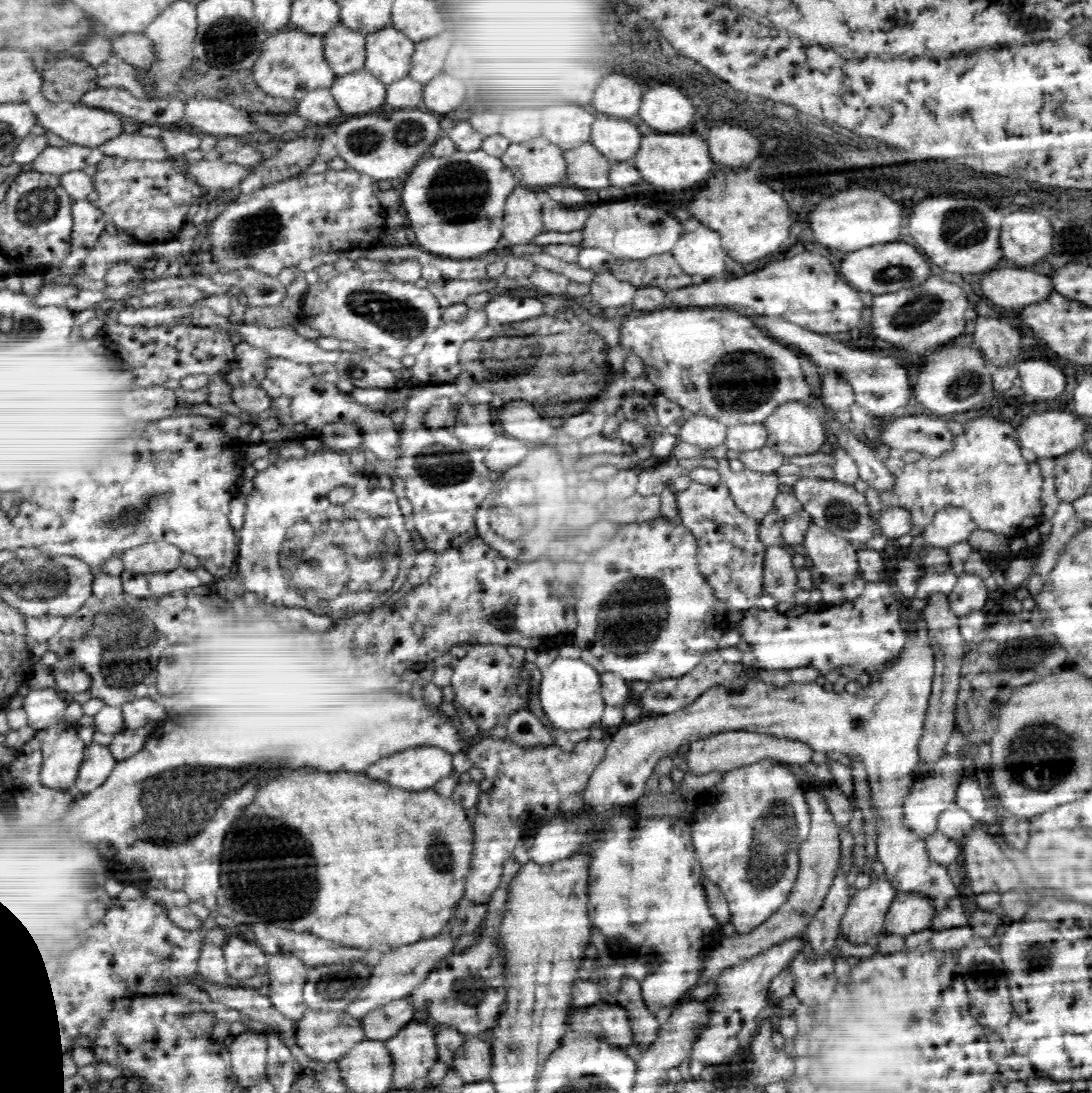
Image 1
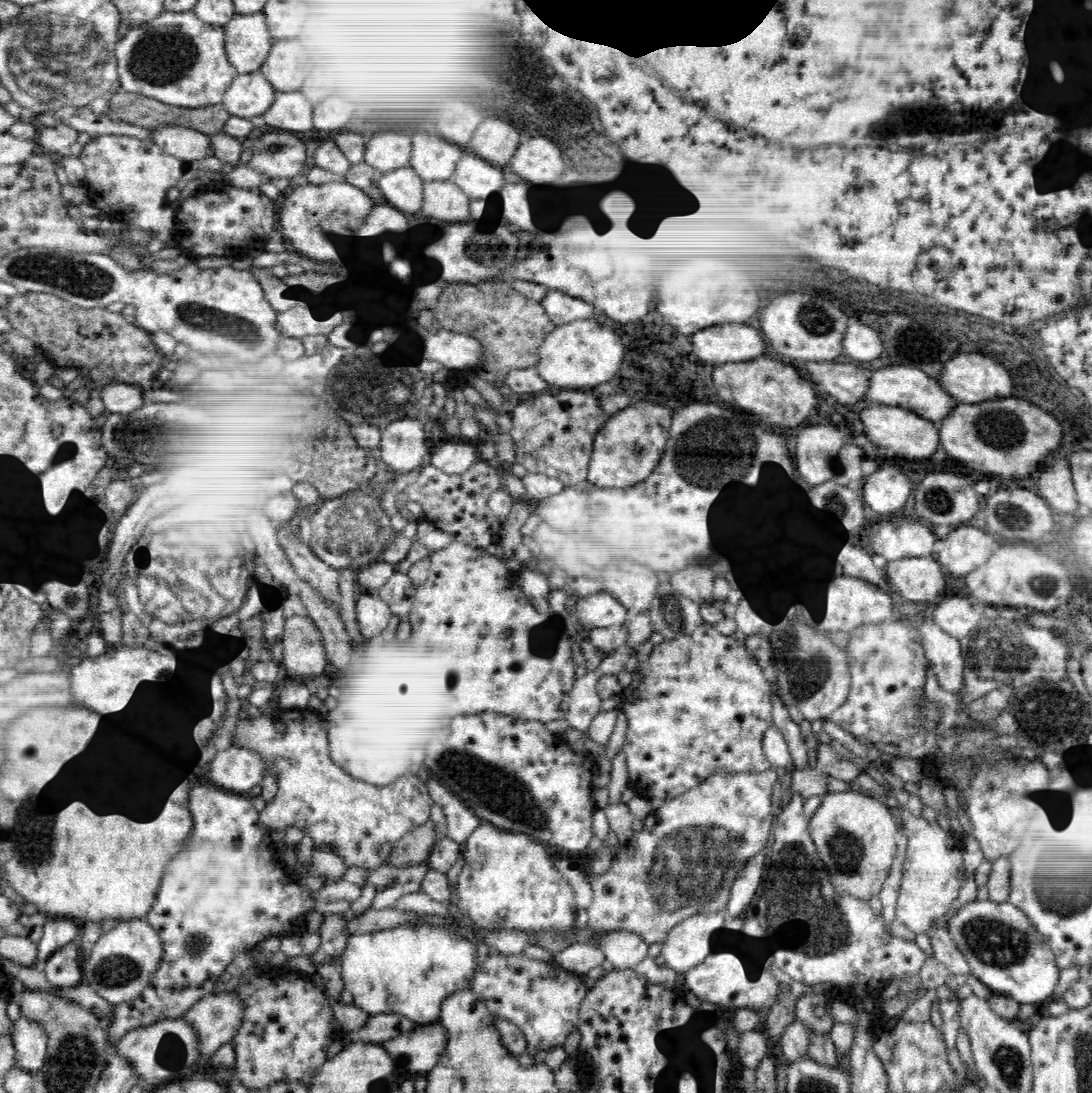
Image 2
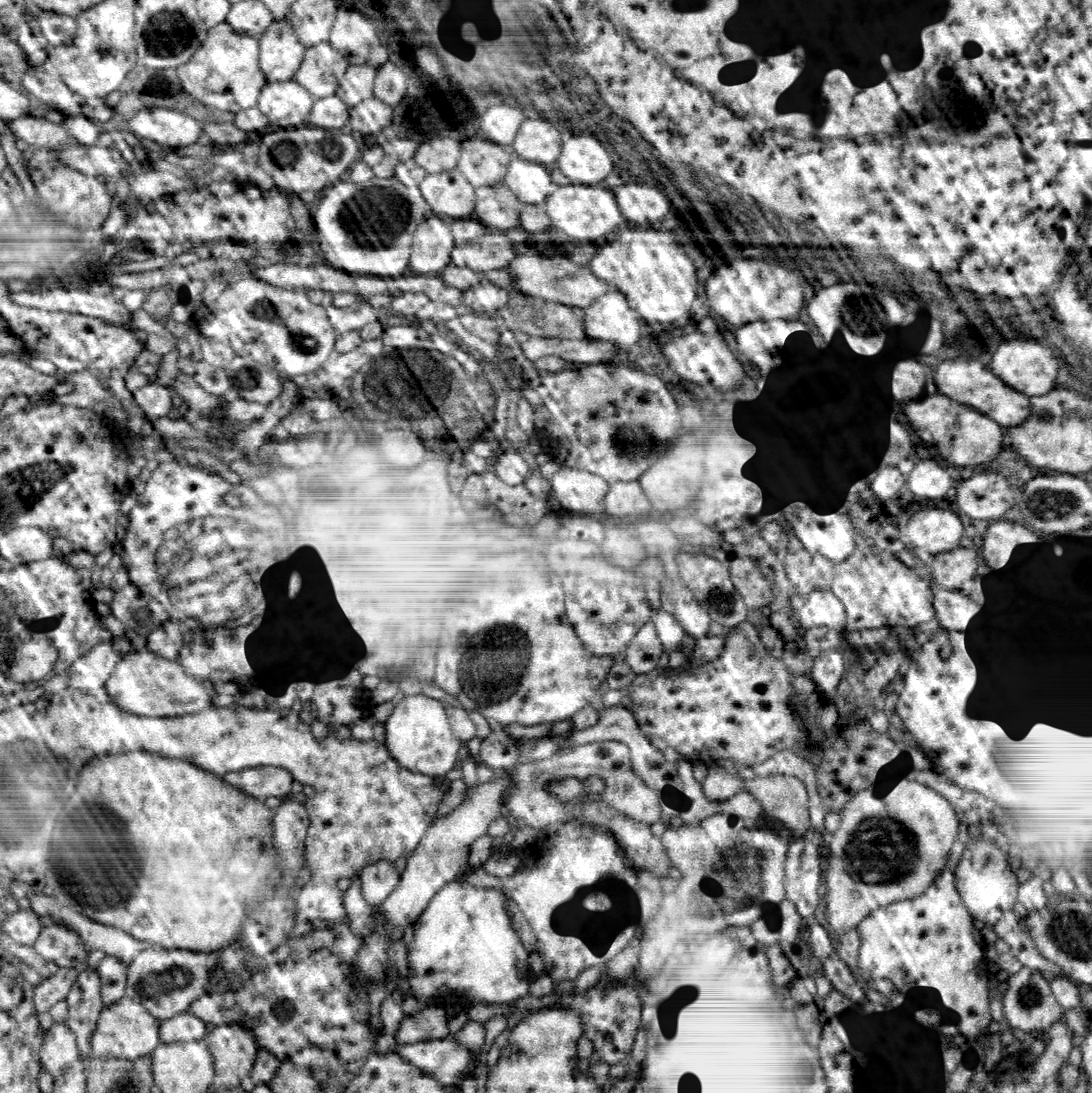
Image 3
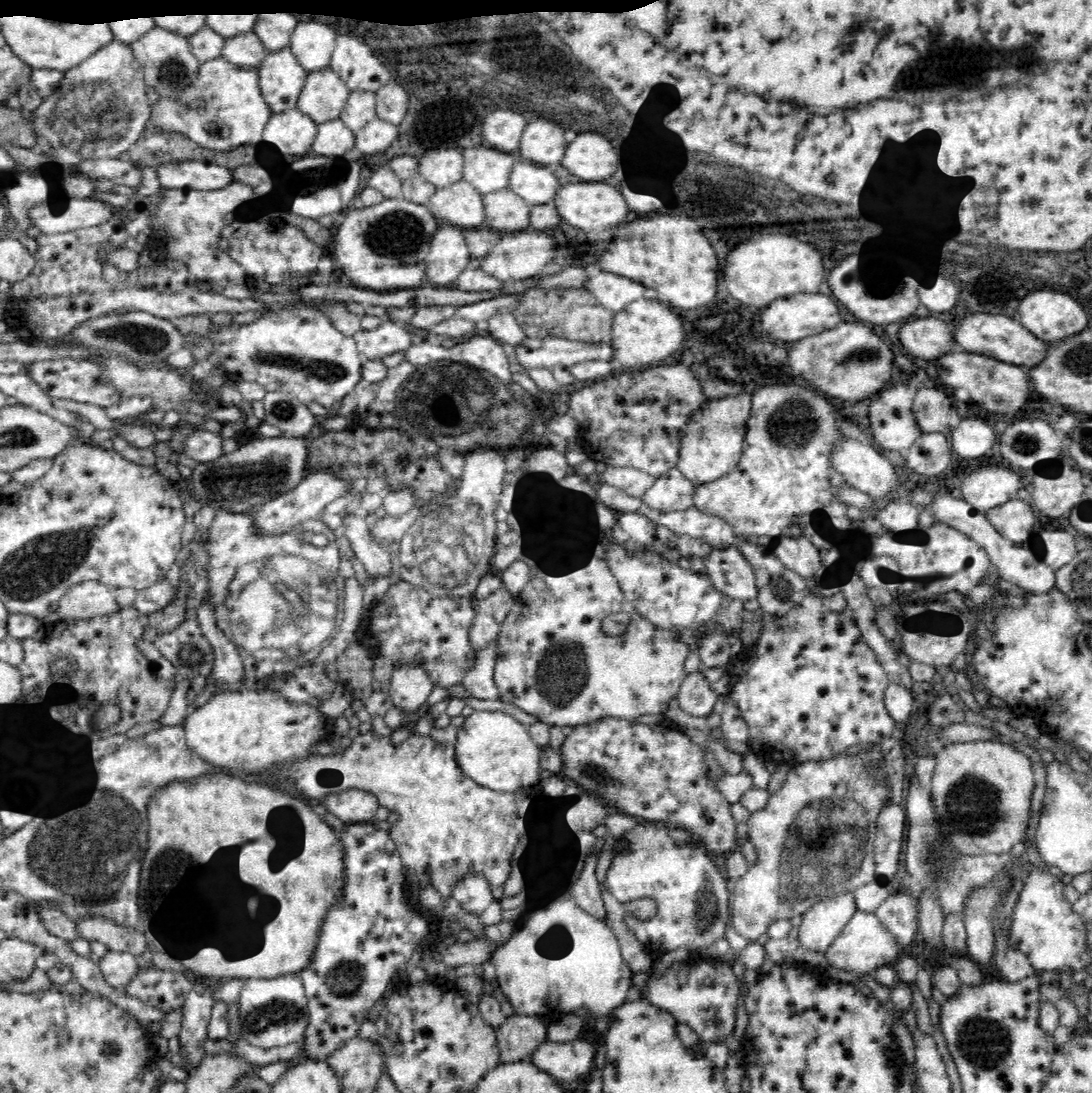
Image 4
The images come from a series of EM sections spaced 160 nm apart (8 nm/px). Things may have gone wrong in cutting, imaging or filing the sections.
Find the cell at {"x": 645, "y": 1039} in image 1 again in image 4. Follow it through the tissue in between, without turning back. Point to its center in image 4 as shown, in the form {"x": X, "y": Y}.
{"x": 517, "y": 1038}

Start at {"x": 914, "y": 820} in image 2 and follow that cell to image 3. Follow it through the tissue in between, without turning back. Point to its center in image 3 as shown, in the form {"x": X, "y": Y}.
{"x": 986, "y": 880}

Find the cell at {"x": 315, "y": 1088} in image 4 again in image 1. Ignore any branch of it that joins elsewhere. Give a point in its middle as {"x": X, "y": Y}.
{"x": 367, "y": 1070}

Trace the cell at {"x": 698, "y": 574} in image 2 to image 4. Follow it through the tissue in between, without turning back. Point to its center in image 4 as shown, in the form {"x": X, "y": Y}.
{"x": 799, "y": 554}

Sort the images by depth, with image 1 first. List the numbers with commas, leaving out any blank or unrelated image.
1, 3, 4, 2

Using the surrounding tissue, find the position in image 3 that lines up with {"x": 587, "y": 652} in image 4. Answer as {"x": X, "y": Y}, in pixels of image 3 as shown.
{"x": 519, "y": 640}

